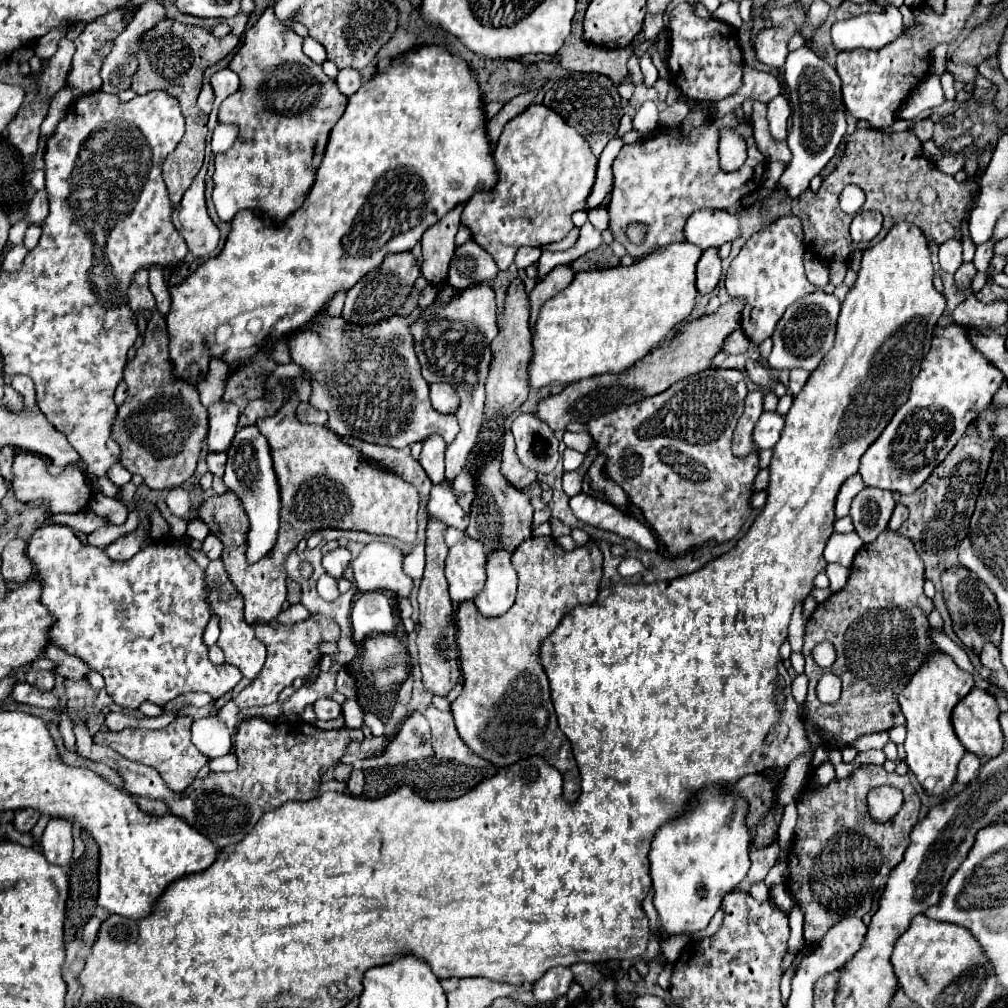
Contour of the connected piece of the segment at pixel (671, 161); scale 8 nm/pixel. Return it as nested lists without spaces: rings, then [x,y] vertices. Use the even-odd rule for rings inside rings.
[[[732,113],[724,115],[724,117],[716,117],[710,119],[706,123],[702,123],[700,127],[692,129],[692,133],[682,135],[680,133],[680,125],[672,125],[672,127],[660,127],[658,133],[640,139],[636,143],[624,145],[612,165],[614,169],[614,189],[612,189],[612,197],[610,197],[610,205],[608,205],[608,213],[610,213],[610,229],[614,233],[614,239],[620,241],[626,251],[634,257],[646,257],[650,253],[656,253],[660,249],[666,249],[672,243],[680,243],[684,241],[684,221],[696,211],[696,209],[704,209],[704,207],[712,207],[712,209],[730,209],[736,203],[740,203],[742,197],[754,193],[756,189],[762,187],[762,179],[764,179],[764,171],[766,171],[766,157],[756,149],[754,143],[754,135],[752,135],[752,119],[740,119]],[[720,127],[734,127],[740,131],[740,135],[746,139],[748,145],[748,159],[746,163],[738,169],[738,171],[722,171],[720,169],[720,161],[718,161],[718,139]],[[632,223],[644,223],[648,227],[644,243],[636,245],[626,237],[626,229]]]

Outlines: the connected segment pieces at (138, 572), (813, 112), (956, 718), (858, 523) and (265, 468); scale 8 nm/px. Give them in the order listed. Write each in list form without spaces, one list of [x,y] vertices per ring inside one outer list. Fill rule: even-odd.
[[[46,525],[46,527],[40,527],[28,541],[28,557],[34,565],[34,569],[38,569],[38,575],[36,579],[42,583],[42,603],[46,605],[46,609],[56,617],[56,625],[52,627],[52,643],[56,643],[58,647],[66,649],[68,653],[72,655],[78,655],[80,659],[84,659],[90,669],[96,669],[102,673],[104,681],[106,681],[106,691],[108,695],[114,699],[114,703],[126,707],[126,709],[138,709],[140,703],[144,701],[152,701],[156,705],[166,705],[168,701],[176,699],[180,693],[190,693],[190,691],[204,691],[208,695],[212,695],[212,699],[220,699],[224,693],[232,691],[240,679],[242,679],[242,673],[224,663],[224,665],[212,665],[212,661],[208,659],[208,647],[204,645],[202,641],[202,635],[204,635],[204,627],[206,623],[210,621],[210,609],[208,609],[208,603],[206,603],[206,593],[208,593],[208,587],[206,587],[206,581],[204,581],[204,571],[198,567],[198,563],[188,555],[186,551],[186,545],[178,545],[178,543],[160,543],[160,541],[154,541],[150,543],[146,549],[138,551],[132,559],[128,561],[112,561],[108,559],[108,555],[104,553],[104,549],[100,547],[92,547],[92,545],[82,545],[78,541],[78,537],[74,535],[74,531],[70,527],[62,527],[62,525]]]
[[[800,47],[798,51],[792,51],[786,61],[784,79],[790,91],[790,103],[792,103],[792,131],[788,133],[788,147],[792,151],[792,159],[786,165],[786,171],[776,181],[776,189],[784,189],[790,197],[800,197],[810,187],[812,177],[820,175],[820,171],[826,167],[826,163],[834,157],[838,143],[842,141],[846,133],[846,109],[842,101],[842,85],[840,77],[834,67],[826,67],[824,59],[820,59],[810,47]]]
[[[974,687],[952,711],[952,723],[954,723],[954,731],[960,739],[960,743],[966,747],[966,751],[978,755],[980,759],[992,759],[996,757],[1002,749],[1004,749],[1004,735],[1002,735],[1002,729],[1000,729],[1000,723],[998,723],[998,715],[1000,715],[1000,709],[998,709],[998,703],[996,699],[984,691],[984,689],[978,689]]]
[[[866,487],[852,501],[854,531],[864,543],[872,543],[886,527],[894,511],[894,497],[890,491]]]
[[[256,425],[240,427],[228,447],[228,463],[224,471],[224,485],[228,491],[236,493],[236,497],[242,503],[242,509],[246,511],[246,517],[250,521],[248,535],[246,535],[246,557],[248,563],[256,563],[268,555],[276,543],[278,527],[280,527],[280,489],[270,457],[270,445],[266,437],[258,431]]]

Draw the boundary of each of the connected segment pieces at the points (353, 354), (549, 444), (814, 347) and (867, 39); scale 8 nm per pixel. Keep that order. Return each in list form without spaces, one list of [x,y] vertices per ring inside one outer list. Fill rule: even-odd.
[[[418,307],[408,317],[392,315],[374,325],[354,325],[342,315],[332,317],[322,309],[312,323],[288,337],[292,361],[310,373],[310,403],[330,415],[326,423],[330,431],[396,449],[426,441],[430,435],[440,435],[446,445],[456,439],[456,415],[434,411],[428,403],[428,387],[418,377],[420,363],[412,347],[410,327],[420,315],[422,309]]]
[[[520,413],[512,421],[510,431],[516,439],[516,453],[528,469],[536,473],[550,473],[556,467],[558,439],[534,413]]]
[[[814,291],[800,301],[794,301],[786,311],[784,317],[778,321],[774,333],[772,333],[772,353],[768,357],[768,365],[772,369],[806,369],[814,371],[824,355],[834,345],[834,333],[836,333],[836,319],[840,313],[840,301],[836,295],[828,295],[824,291]]]
[[[890,5],[882,13],[866,13],[834,23],[832,41],[840,51],[850,51],[856,47],[882,49],[884,45],[896,41],[900,31],[904,31],[902,15],[898,7]]]

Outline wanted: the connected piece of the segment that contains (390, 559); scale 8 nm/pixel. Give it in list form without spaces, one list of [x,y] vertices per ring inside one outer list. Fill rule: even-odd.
[[[368,543],[352,561],[354,581],[338,579],[338,590],[341,594],[351,588],[360,593],[392,591],[400,597],[408,597],[414,581],[404,573],[402,559],[404,553],[394,545]]]

